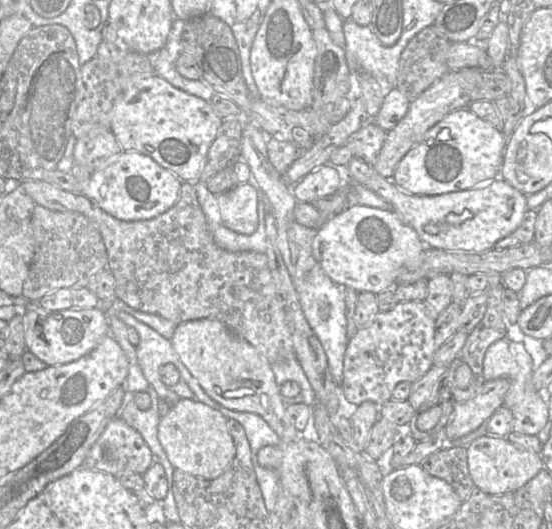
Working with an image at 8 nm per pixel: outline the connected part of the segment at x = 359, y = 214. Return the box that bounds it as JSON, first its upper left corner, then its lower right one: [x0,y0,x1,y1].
[312,205,426,294]

